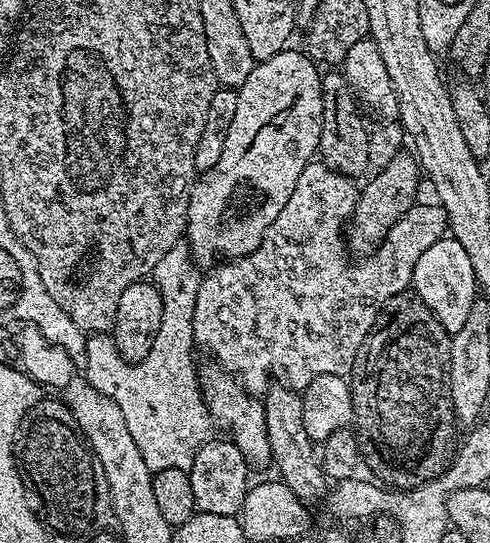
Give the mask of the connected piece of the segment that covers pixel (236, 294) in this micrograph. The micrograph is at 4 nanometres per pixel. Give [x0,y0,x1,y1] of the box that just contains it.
[192,160,426,396]

